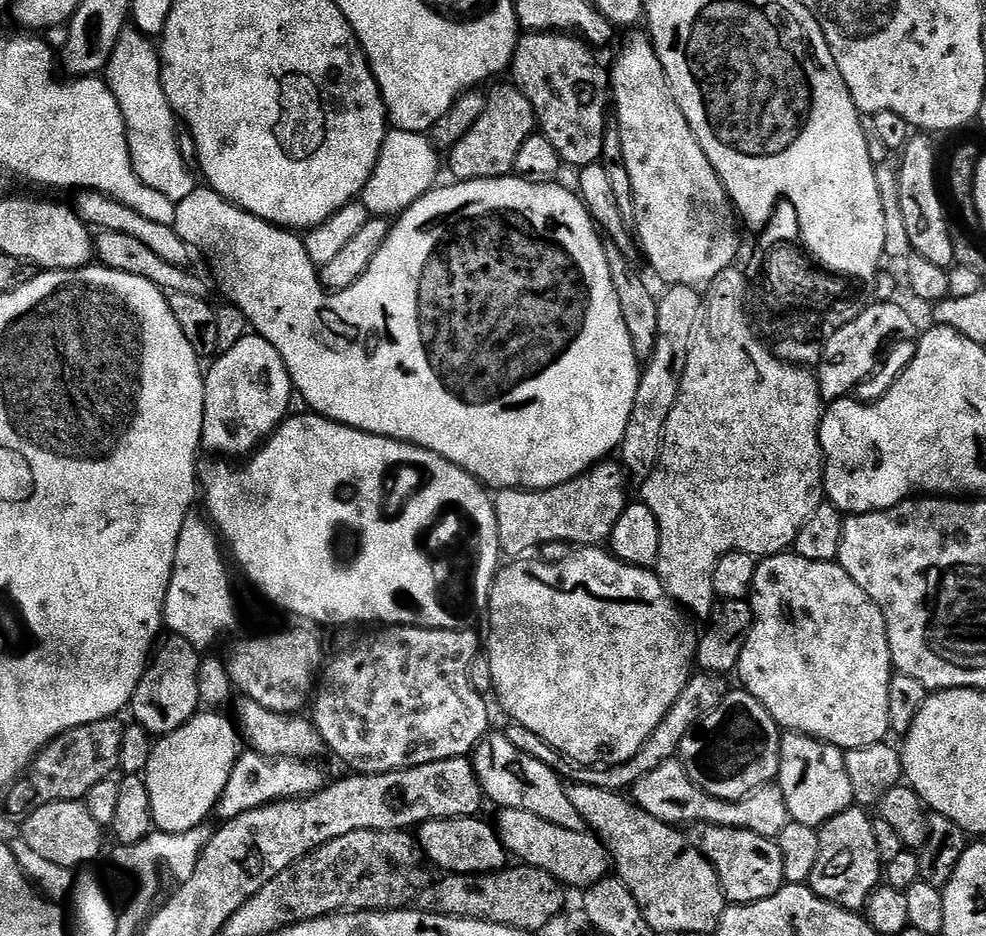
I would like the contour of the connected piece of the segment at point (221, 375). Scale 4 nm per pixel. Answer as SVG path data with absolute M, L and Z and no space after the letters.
M255 334L244 335L232 349L219 353L211 364L212 369L207 369L204 378L203 447L217 452L220 458L247 457L289 415L290 398L294 395L292 379L278 350L264 336Z

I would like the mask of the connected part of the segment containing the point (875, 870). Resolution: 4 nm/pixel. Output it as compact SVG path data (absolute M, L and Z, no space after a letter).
M853 806L823 824L819 829L818 862L807 883L822 899L853 910L863 909L873 890L882 884L882 861L878 842L874 842L873 817L864 812L867 811L863 807Z

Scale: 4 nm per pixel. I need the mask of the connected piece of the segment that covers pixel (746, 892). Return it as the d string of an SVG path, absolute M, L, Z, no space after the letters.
M694 824L690 828L690 839L692 845L708 859L710 866L714 866L724 896L733 905L753 904L765 900L785 885L782 850L771 836L754 834L745 828Z

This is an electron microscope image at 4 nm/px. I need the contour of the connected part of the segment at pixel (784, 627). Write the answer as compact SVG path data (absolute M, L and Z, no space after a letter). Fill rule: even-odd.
M781 554L779 556L765 556L756 565L754 586L750 597L752 606L752 629L742 646L742 658L738 669L738 677L742 683L743 691L749 692L770 713L781 729L789 732L801 732L803 736L812 736L836 748L861 748L874 746L885 739L884 735L890 732L890 682L894 675L892 666L892 651L888 641L888 631L882 610L872 601L870 594L846 574L846 570L838 562L810 562L806 558L795 554Z

